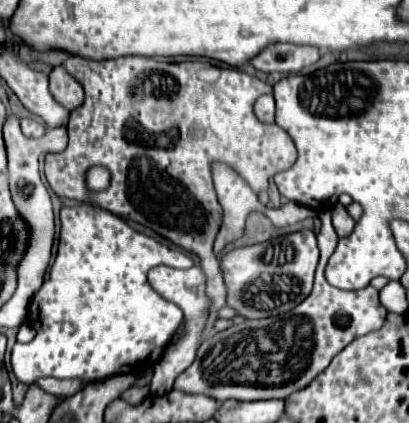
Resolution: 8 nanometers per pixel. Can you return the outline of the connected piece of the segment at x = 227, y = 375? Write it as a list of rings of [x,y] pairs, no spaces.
[[[323,212],[321,232],[317,234],[321,260],[315,272],[313,292],[291,312],[263,318],[247,320],[235,324],[223,332],[217,332],[213,338],[203,340],[193,364],[181,372],[175,380],[175,390],[185,394],[203,394],[217,402],[227,398],[235,400],[271,400],[287,398],[291,392],[305,388],[327,364],[355,338],[373,332],[383,326],[387,310],[379,302],[379,290],[367,286],[365,290],[347,292],[333,288],[325,280],[325,264],[335,250],[339,240],[335,228],[331,226],[331,214]]]

